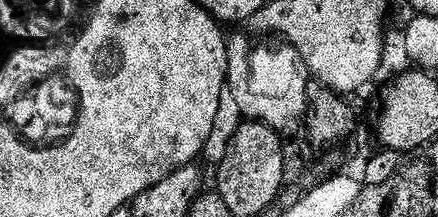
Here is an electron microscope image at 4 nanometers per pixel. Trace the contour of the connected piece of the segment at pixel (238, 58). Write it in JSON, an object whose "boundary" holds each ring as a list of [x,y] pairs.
{"boundary":[[[244,36],[231,37],[228,40],[228,83],[226,88],[230,96],[236,99],[236,108],[244,115],[245,121],[256,120],[259,124],[270,126],[275,132],[287,134],[305,123],[310,73],[302,54],[298,54],[298,50],[294,50],[286,42],[260,43],[264,44],[255,48]]]}

